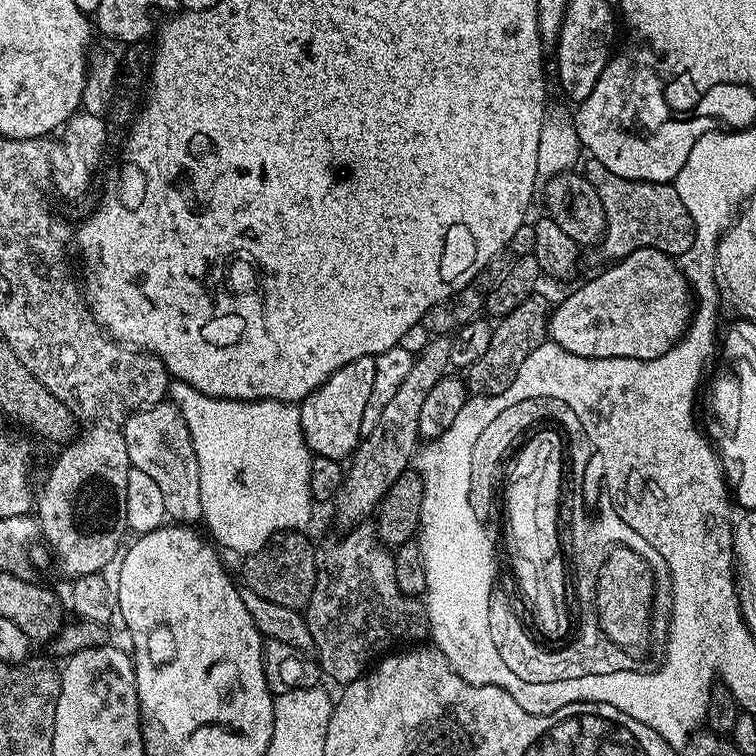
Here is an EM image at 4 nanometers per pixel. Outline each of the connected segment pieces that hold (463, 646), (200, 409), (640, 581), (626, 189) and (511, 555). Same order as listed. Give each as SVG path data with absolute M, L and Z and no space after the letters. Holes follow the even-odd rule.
M704 308L698 309L700 320L692 320L682 339L666 350L666 354L653 360L582 358L578 354L570 354L570 350L562 350L562 346L545 342L534 350L534 354L530 354L530 358L526 358L526 362L522 362L514 382L510 382L502 394L468 399L462 410L458 410L458 418L454 418L450 430L436 440L427 441L418 452L418 471L424 483L418 543L422 550L422 562L426 566L424 596L428 609L428 630L431 643L446 654L452 669L471 684L498 686L506 690L506 694L510 694L514 702L518 702L518 706L522 706L522 710L531 716L549 716L562 706L578 702L610 704L650 726L650 730L657 732L674 750L682 749L706 720L700 715L704 704L692 704L692 688L700 684L700 692L704 692L704 684L708 684L708 668L700 672L700 664L696 664L696 660L700 660L700 644L708 644L708 632L704 632L704 624L708 624L708 620L700 620L700 584L720 584L716 600L728 600L728 596L734 595L734 586L728 588L728 535L734 531L732 504L728 501L728 488L724 485L720 460L711 442L701 432L698 406L690 406L690 426L684 426L690 432L690 442L686 442L688 446L672 446L672 400L698 402L696 391L700 388L700 378L706 372L700 367L700 360L704 360L704 352L708 352L708 336L712 336L712 332L708 332L708 312L704 312ZM524 396L560 396L560 400L568 400L568 404L580 412L584 428L592 432L592 440L596 440L596 444L600 444L600 452L604 452L604 464L608 464L608 484L612 484L616 508L624 512L623 521L628 520L628 524L632 524L632 528L636 528L637 534L646 542L656 544L656 548L668 556L668 564L672 564L672 579L676 582L676 619L668 624L668 639L662 644L664 665L657 672L635 670L597 680L583 675L577 679L561 679L557 684L524 684L512 675L509 668L500 664L500 660L496 660L496 648L492 648L492 640L488 640L488 608L492 628L516 628L522 623L513 601L512 604L508 601L500 585L499 572L492 565L492 540L488 537L488 531L492 528L488 521L492 516L492 487L496 484L500 459L507 454L512 443L517 443L516 436L523 437L536 426L531 424L544 419L553 421L555 416L560 416L556 424L566 433L567 443L576 440L576 445L572 447L576 454L570 458L570 464L580 464L580 473L574 478L582 478L587 466L594 464L586 458L586 440L580 432L576 416L566 404L550 398L522 402ZM476 436L480 436L480 440L472 458L472 504L476 508L472 516L472 508L468 508L468 456L472 456L472 440L476 440Z
M181 380L169 383L168 396L186 418L198 458L202 524L221 549L241 552L241 557L247 558L267 548L281 534L304 530L310 505L310 453L296 404L203 396Z
M626 553L616 554L609 556L608 564L604 566L603 575L600 576L602 581L600 588L594 589L593 594L582 596L578 594L580 578L572 574L571 591L566 590L561 595L561 603L564 604L564 632L560 632L560 636L552 636L538 643L538 650L549 652L549 654L566 652L580 638L586 614L594 614L596 628L600 630L602 638L608 640L616 650L625 654L639 654L638 652L643 648L652 648L654 641L650 639L650 634L642 634L642 632L644 632L650 594L656 594L656 592L650 592L650 586L654 584L656 575L658 574L654 574L654 570L646 570L642 560L629 559ZM648 571L652 574L648 574ZM582 598L588 602L582 602Z
M591 158L582 164L583 175L598 190L606 214L606 231L602 241L604 256L608 262L621 260L623 256L634 254L639 248L653 248L673 258L683 257L694 242L696 227L692 216L686 210L682 198L678 198L671 183L655 184L630 178L618 178L602 162Z
M559 431L535 432L523 441L524 445L519 445L520 453L504 484L504 544L508 547L506 560L509 565L518 562L518 566L526 568L538 564L566 564L566 558L558 558L562 551L560 479L564 476L564 466L566 470L566 448Z

